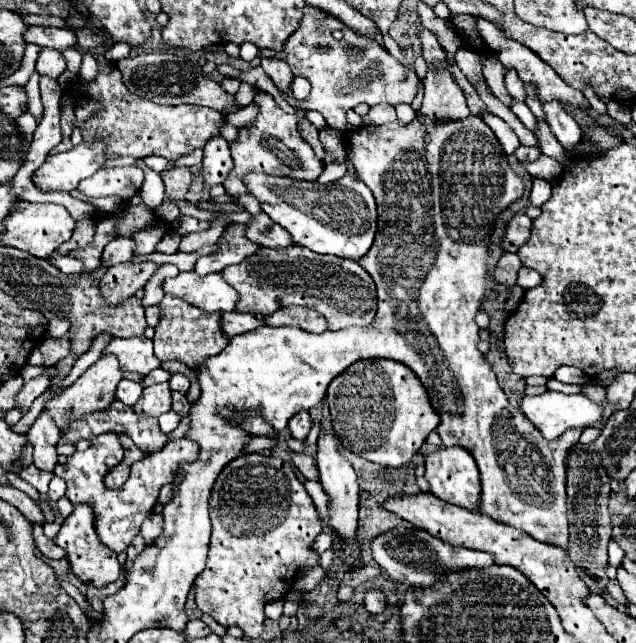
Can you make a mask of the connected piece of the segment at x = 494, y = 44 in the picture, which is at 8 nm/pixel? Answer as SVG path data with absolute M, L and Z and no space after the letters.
M480 19L480 21L478 21L478 31L480 31L482 39L486 41L486 45L488 45L494 53L498 53L496 57L500 59L500 63L502 63L506 69L516 69L516 71L518 71L518 77L520 77L522 81L526 81L526 83L536 83L536 85L538 85L538 95L540 95L540 101L542 101L542 103L556 99L556 101L560 101L560 103L568 101L572 107L584 107L584 105L588 105L588 101L586 101L586 97L582 95L582 91L576 91L576 89L568 87L550 65L542 63L542 59L538 59L538 55L534 55L534 51L530 51L528 47L522 47L522 43L514 43L514 39L506 39L506 35L502 35L496 25Z

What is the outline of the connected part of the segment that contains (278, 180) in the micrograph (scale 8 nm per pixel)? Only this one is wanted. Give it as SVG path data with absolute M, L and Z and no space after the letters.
M350 163L348 173L328 185L262 173L248 173L244 181L248 191L262 203L264 213L282 225L296 245L308 247L314 253L332 253L354 261L370 251L376 235L376 203L370 189L354 177L354 167Z

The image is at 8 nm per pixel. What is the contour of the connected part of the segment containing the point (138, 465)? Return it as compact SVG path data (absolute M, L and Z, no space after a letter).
M102 433L90 441L90 447L86 451L76 451L74 455L68 457L68 461L64 465L56 465L54 473L68 483L66 497L72 503L78 503L78 489L80 489L82 501L90 503L96 513L96 533L98 533L100 541L104 545L108 545L112 551L120 553L120 551L128 549L132 539L138 535L142 521L154 511L160 489L166 483L174 483L180 465L194 463L194 459L198 459L198 451L200 451L198 443L194 443L188 437L170 441L170 443L166 443L166 447L162 451L144 455L144 459L136 461L130 469L128 481L120 489L112 491L112 489L104 487L104 475L124 459L124 449L118 443L116 433Z

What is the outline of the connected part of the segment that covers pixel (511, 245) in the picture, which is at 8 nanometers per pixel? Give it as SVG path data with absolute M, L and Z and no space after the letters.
M526 213L514 215L506 227L506 235L504 235L504 243L502 243L504 251L516 253L528 241L530 231L532 231L532 219Z

